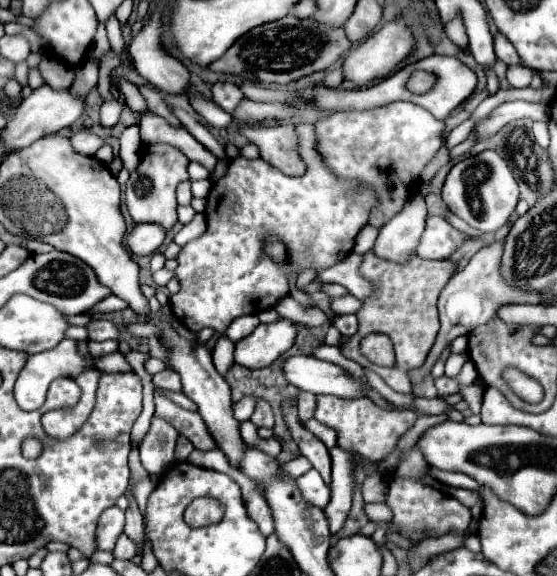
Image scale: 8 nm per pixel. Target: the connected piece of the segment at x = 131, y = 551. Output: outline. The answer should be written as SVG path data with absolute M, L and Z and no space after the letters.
M119 535L115 547L113 547L115 559L131 559L135 557L135 545L131 545L131 539L127 535Z

